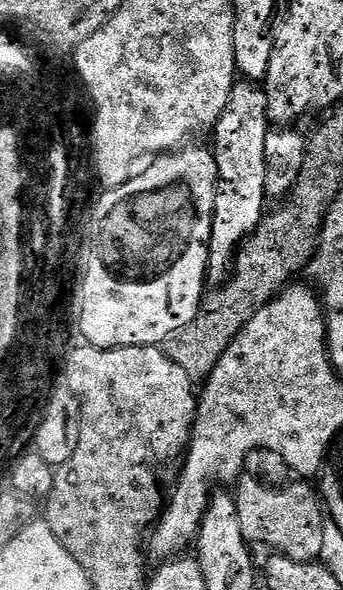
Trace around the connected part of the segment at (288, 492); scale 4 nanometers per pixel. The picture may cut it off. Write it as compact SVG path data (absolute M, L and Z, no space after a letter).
M248 473L235 484L235 487L238 525L242 525L242 537L246 537L250 545L261 543L262 546L269 547L269 552L285 555L287 559L299 563L315 563L320 559L326 511L313 484L312 487L308 483L267 487L262 480L255 479Z

